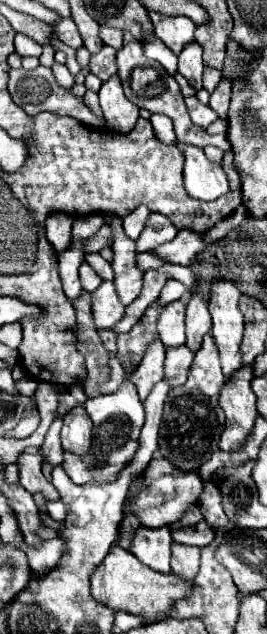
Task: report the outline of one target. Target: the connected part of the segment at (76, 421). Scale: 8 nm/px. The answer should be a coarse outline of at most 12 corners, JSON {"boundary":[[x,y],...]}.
{"boundary":[[83,406],[69,410],[61,430],[63,450],[91,448],[93,424]]}

